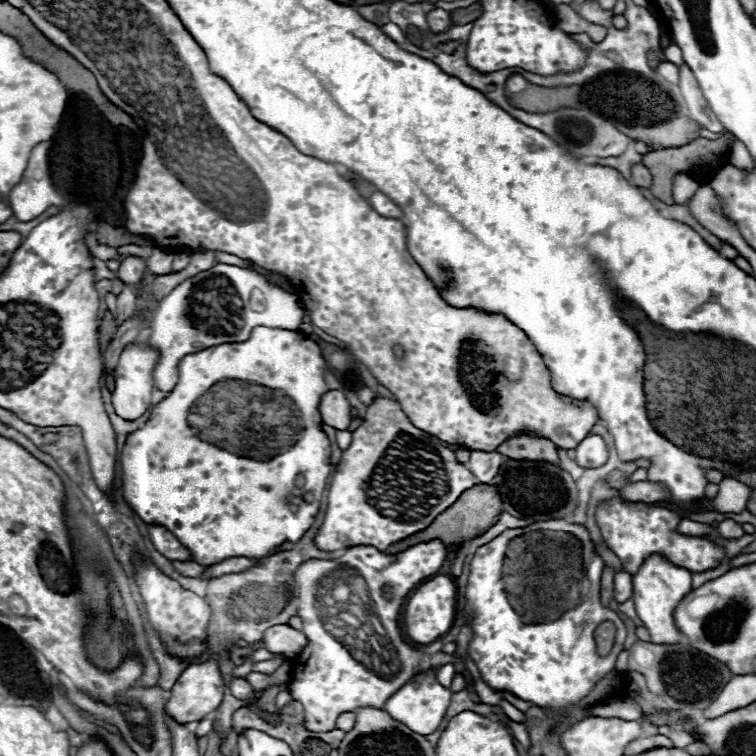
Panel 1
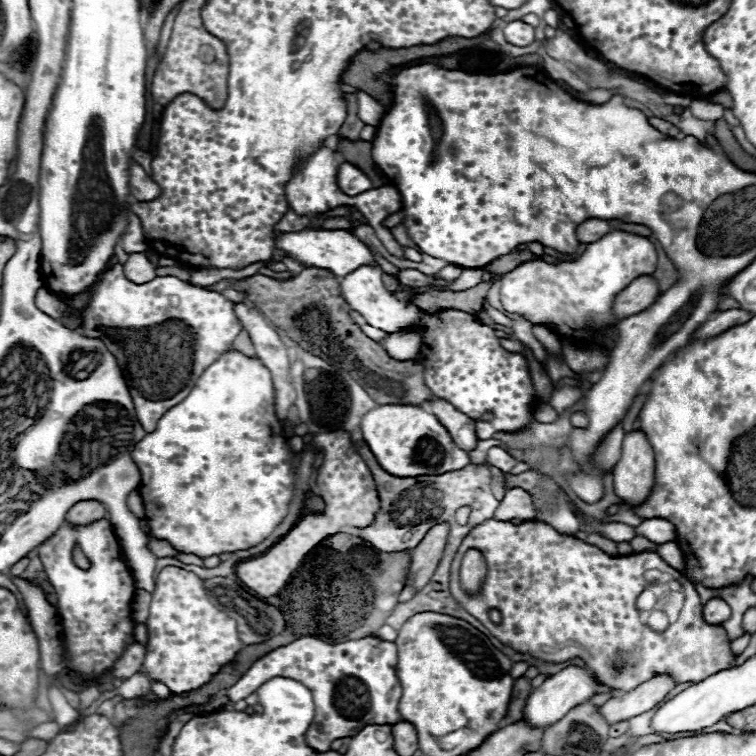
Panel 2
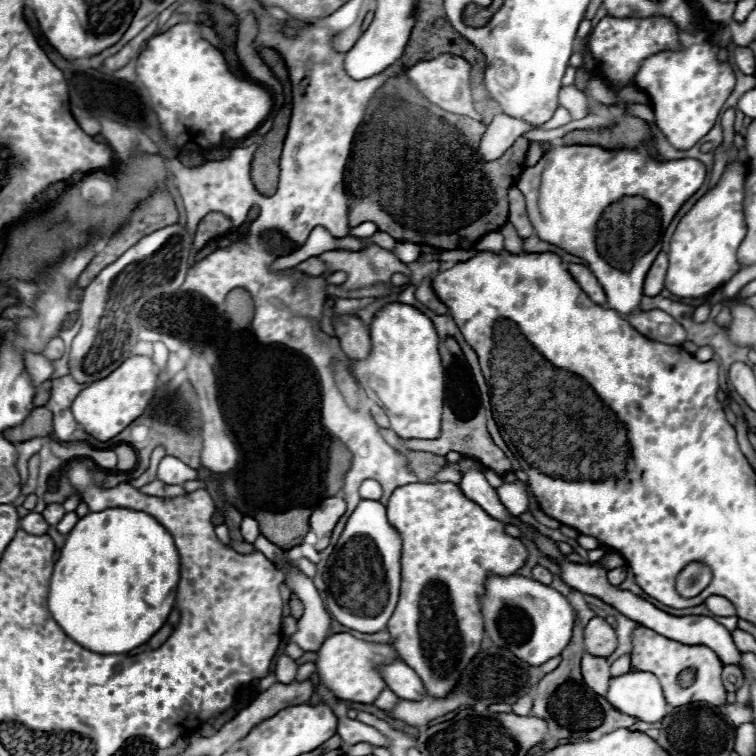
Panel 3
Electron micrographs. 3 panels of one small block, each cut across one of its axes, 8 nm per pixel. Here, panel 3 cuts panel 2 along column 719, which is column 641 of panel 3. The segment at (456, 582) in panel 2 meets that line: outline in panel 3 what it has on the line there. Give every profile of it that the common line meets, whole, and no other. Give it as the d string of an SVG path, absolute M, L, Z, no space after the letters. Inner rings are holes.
M638 626L632 632L630 662L632 662L634 670L652 672L660 678L666 702L670 706L682 706L682 704L690 704L690 702L698 702L698 700L704 700L704 702L716 704L716 706L726 704L726 688L722 686L722 680L720 680L722 662L708 646L686 646L686 644L674 642L670 638L664 638L662 634L648 632L648 628L644 628L644 626ZM684 670L692 670L696 674L694 684L688 688L680 688L680 684L678 684L678 676Z

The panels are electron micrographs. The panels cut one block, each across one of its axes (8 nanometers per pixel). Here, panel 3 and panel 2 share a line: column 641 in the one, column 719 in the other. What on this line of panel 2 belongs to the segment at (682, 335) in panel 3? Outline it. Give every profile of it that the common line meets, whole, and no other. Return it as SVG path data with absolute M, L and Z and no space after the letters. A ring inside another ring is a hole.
M734 308L734 310L724 310L724 312L718 312L714 318L706 320L696 332L692 338L710 338L710 336L716 336L736 324L744 324L752 318L754 314L752 312L746 312L742 308Z

